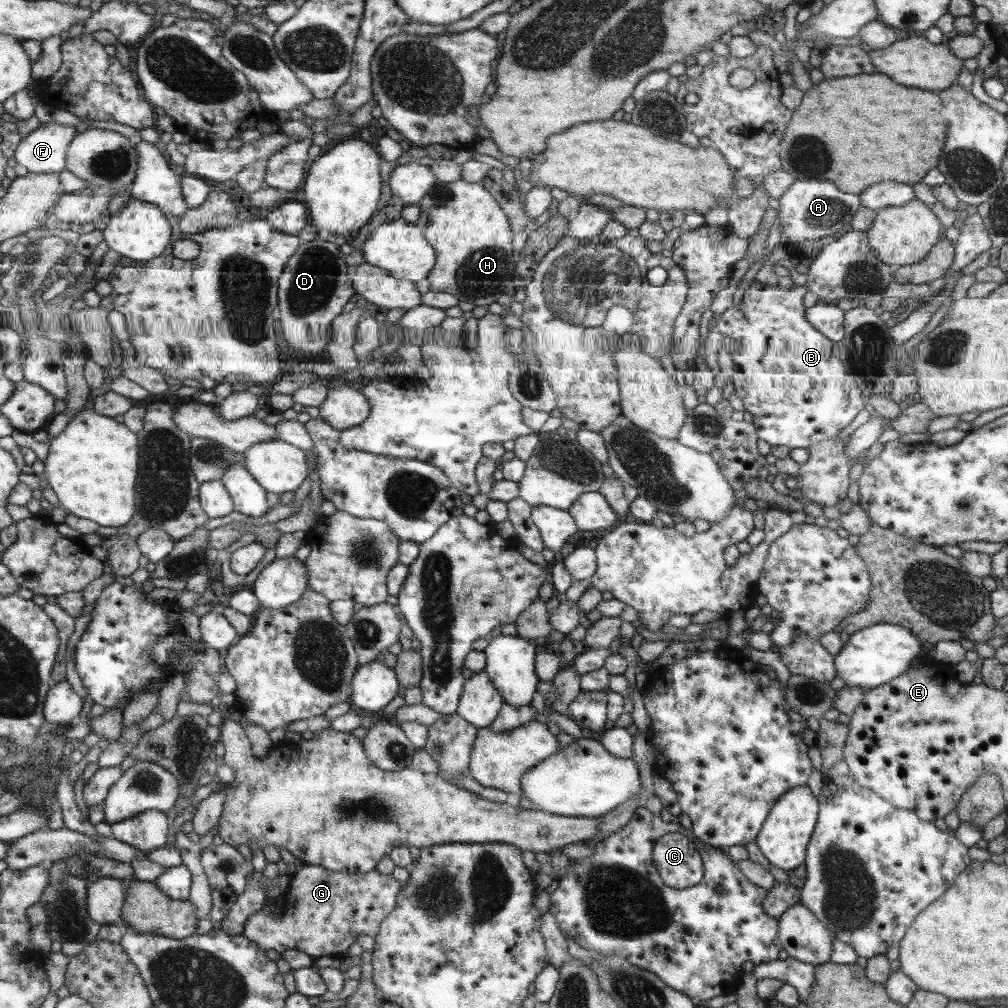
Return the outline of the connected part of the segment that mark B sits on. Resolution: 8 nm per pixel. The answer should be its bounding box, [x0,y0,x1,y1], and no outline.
[713,281,863,450]

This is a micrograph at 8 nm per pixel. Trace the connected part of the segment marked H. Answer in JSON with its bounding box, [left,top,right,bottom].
[416,182,520,306]

